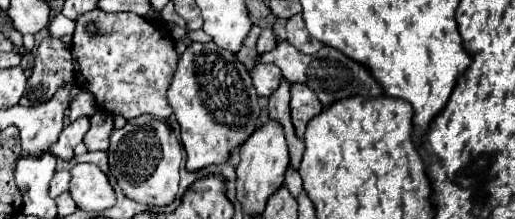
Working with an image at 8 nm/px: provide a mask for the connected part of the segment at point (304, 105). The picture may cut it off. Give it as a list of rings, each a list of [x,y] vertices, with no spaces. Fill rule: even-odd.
[[[307,85],[291,87],[291,119],[293,119],[295,133],[299,139],[303,139],[305,127],[311,121],[311,117],[319,115],[321,111],[323,111],[323,105],[315,97],[315,93],[311,93],[311,89],[307,89]]]

